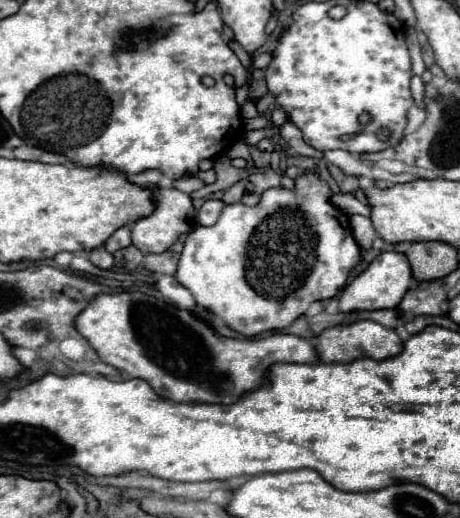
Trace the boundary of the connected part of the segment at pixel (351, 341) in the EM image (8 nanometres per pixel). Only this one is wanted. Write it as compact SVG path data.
M359 321L353 325L345 325L345 327L339 325L339 327L331 327L323 331L315 339L315 347L317 347L321 363L351 363L363 357L383 361L383 359L399 355L403 351L403 341L393 329L387 329L375 321Z

